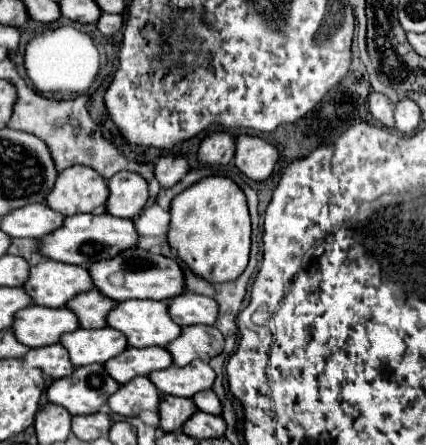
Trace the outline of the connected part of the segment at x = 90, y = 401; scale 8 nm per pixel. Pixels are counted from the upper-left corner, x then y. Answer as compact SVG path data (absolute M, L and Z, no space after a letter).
M88 364L76 368L66 378L54 380L46 388L46 396L48 402L66 408L72 416L94 414L118 386L120 384L108 376L102 364Z

